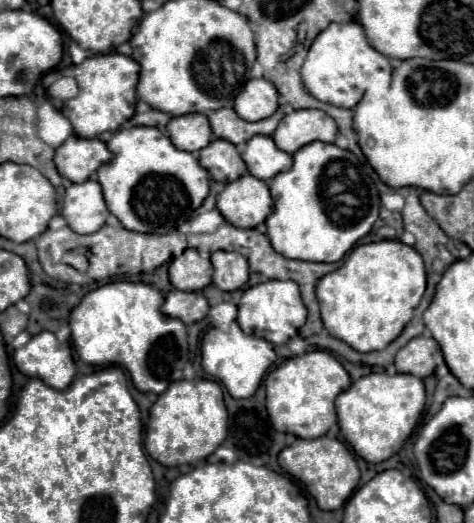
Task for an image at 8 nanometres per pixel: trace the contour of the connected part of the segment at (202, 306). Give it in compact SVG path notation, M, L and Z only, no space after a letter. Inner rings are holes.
M172 290L166 294L162 312L182 320L184 324L194 324L200 322L208 316L210 304L202 292L182 292L182 290Z

